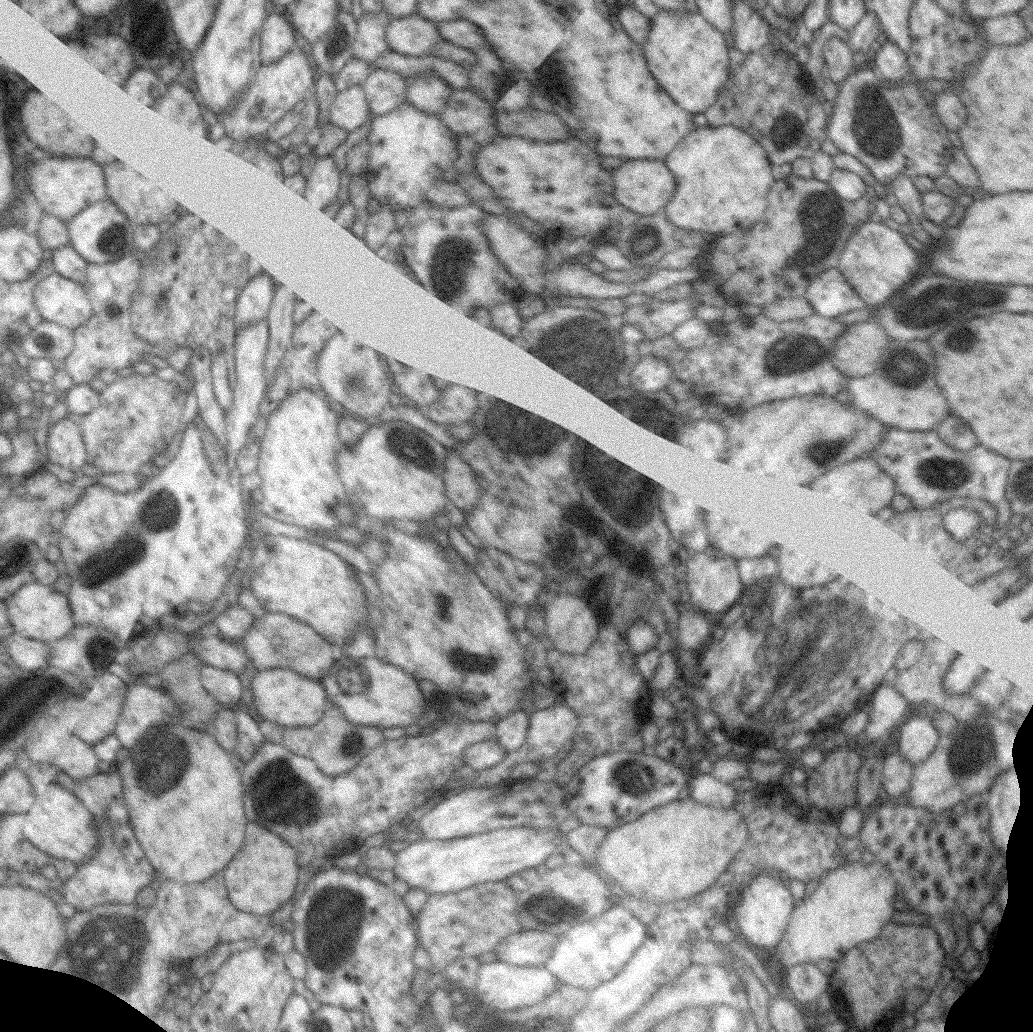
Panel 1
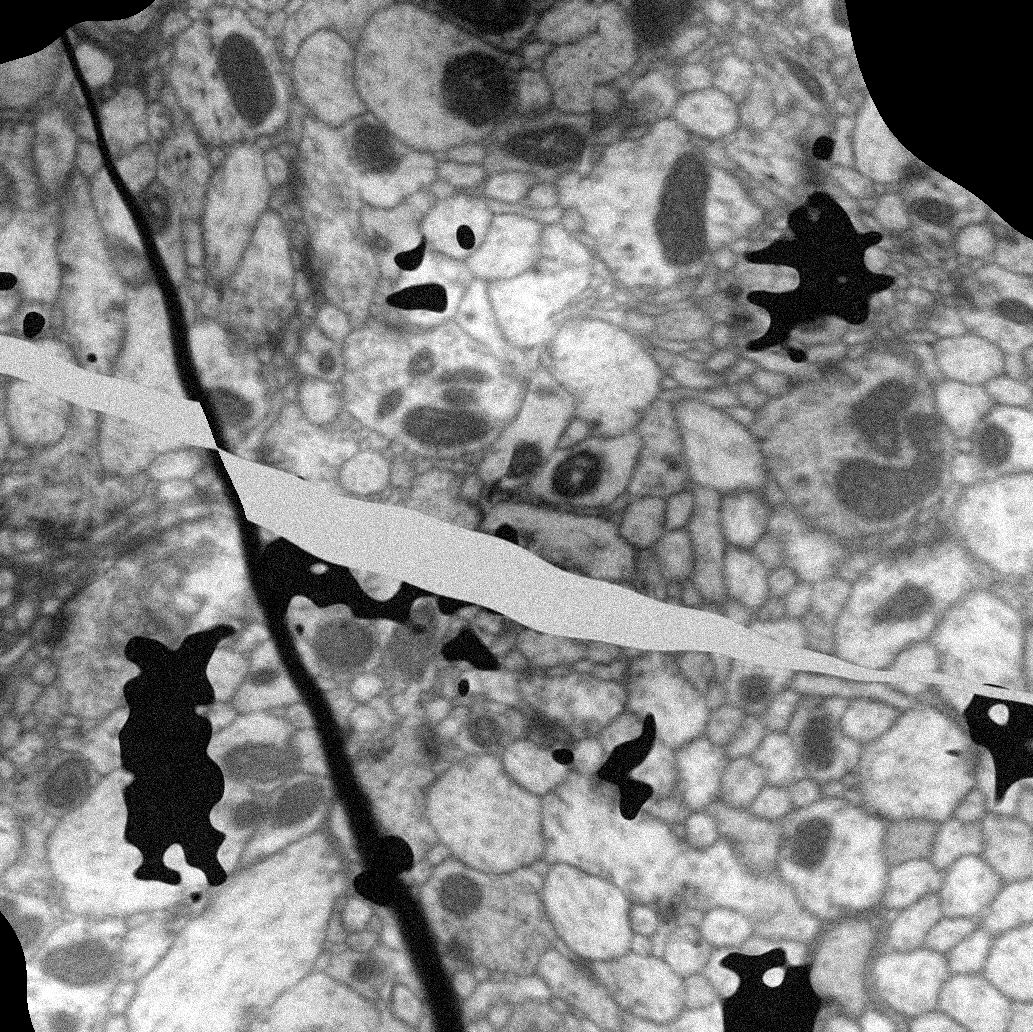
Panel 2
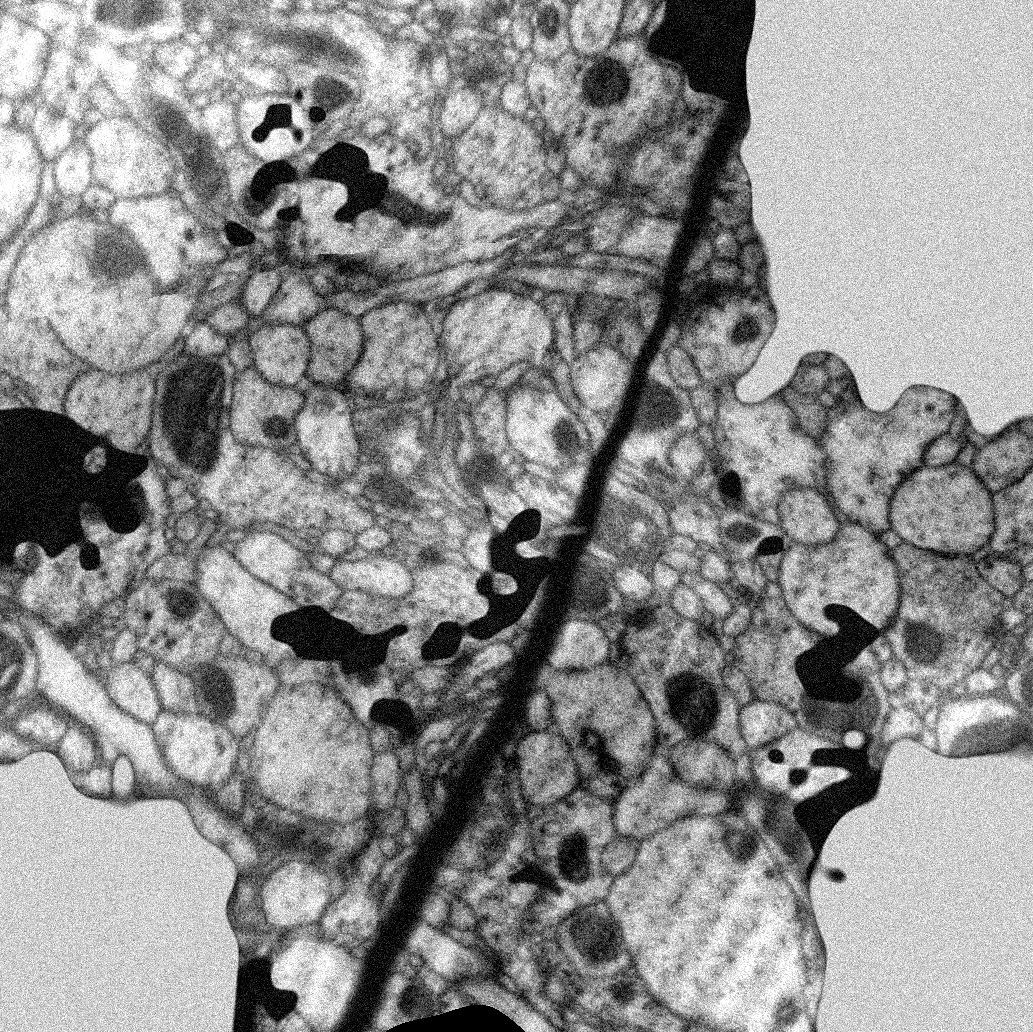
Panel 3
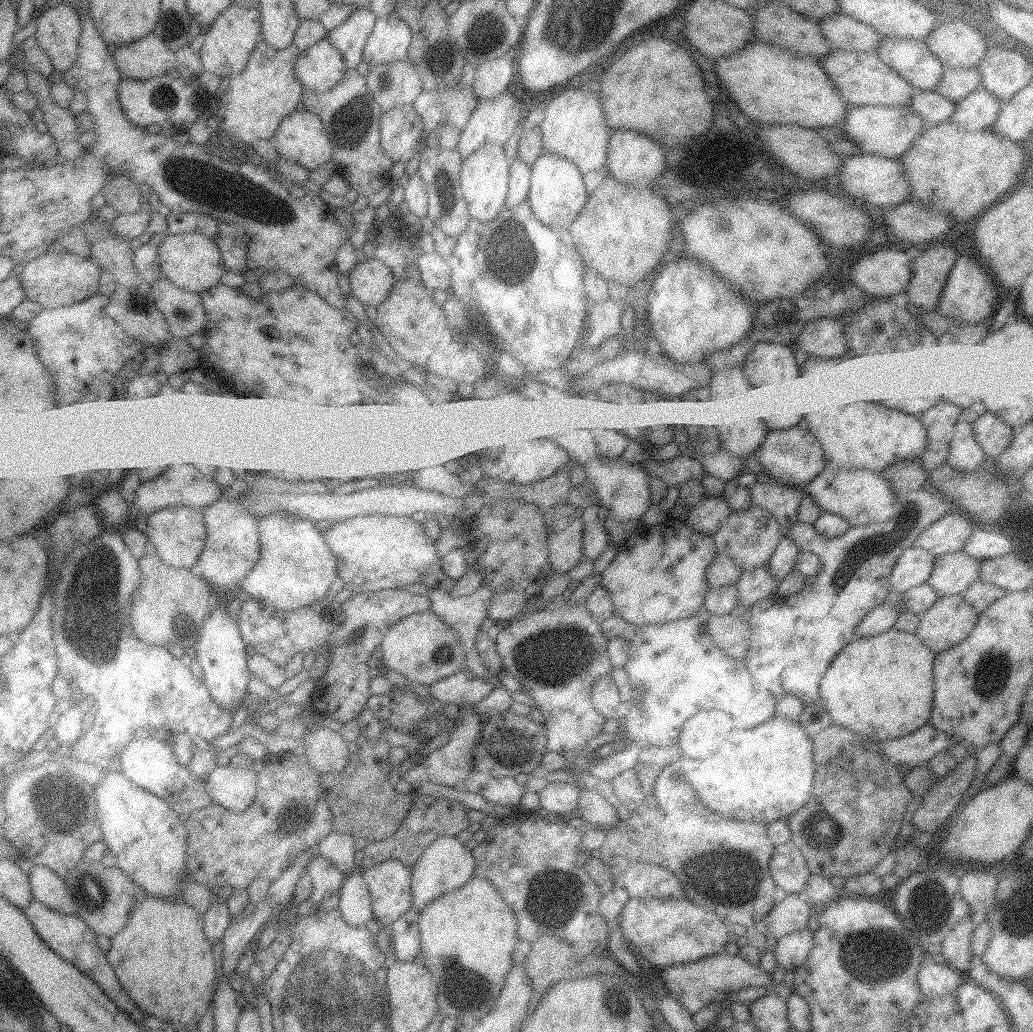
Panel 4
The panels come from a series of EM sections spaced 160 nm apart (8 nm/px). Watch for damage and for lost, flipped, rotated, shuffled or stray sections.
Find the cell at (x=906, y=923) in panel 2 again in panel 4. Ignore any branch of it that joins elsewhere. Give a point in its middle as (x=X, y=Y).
(x=992, y=435)

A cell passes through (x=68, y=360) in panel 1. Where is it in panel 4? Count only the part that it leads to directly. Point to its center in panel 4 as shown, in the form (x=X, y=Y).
(x=524, y=288)

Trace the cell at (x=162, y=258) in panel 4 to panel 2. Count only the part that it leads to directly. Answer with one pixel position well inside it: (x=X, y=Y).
(x=712, y=113)

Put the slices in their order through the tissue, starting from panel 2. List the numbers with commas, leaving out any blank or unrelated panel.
2, 1, 3, 4

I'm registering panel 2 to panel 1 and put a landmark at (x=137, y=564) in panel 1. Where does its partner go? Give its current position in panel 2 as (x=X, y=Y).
(x=664, y=208)

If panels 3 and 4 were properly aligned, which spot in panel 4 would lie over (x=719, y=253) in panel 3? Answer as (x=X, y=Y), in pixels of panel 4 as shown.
(x=666, y=486)

